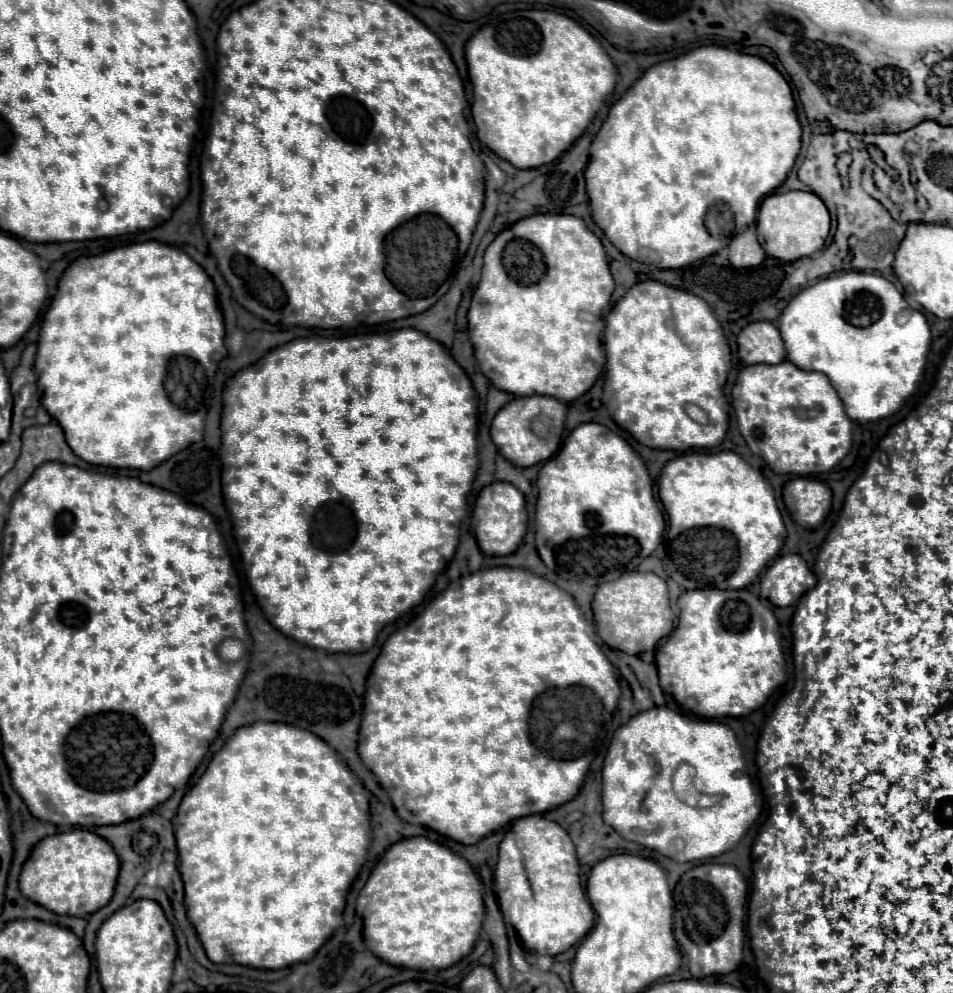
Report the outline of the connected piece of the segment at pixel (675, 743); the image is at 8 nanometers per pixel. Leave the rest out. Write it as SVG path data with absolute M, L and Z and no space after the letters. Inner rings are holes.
M666 706L644 710L614 732L602 764L602 808L604 822L620 836L676 862L714 858L730 850L760 814L736 734L722 722L680 714Z

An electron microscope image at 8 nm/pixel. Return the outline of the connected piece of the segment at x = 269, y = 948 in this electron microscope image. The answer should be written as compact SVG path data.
M254 722L234 732L234 736L224 744L224 748L218 754L214 754L198 784L182 798L178 806L178 814L174 818L180 874L186 892L186 900L184 900L186 912L212 962L242 964L242 966L268 968L268 970L286 968L298 962L308 962L314 956L314 952L334 934L334 930L344 926L342 912L346 904L346 894L364 865L370 845L368 800L370 800L370 792L364 788L362 780L354 776L346 766L346 762L340 758L340 754L334 748L330 748L322 738L318 738L314 732L288 726L282 722Z

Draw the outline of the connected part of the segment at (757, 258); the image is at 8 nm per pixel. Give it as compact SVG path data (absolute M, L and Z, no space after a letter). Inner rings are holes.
M748 226L728 244L728 258L734 268L752 268L764 260L764 250L756 240L756 228Z

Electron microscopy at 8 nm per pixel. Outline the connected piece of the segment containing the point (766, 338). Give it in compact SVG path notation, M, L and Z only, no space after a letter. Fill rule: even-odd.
M750 322L738 334L738 356L744 364L780 364L786 358L784 340L772 322Z

